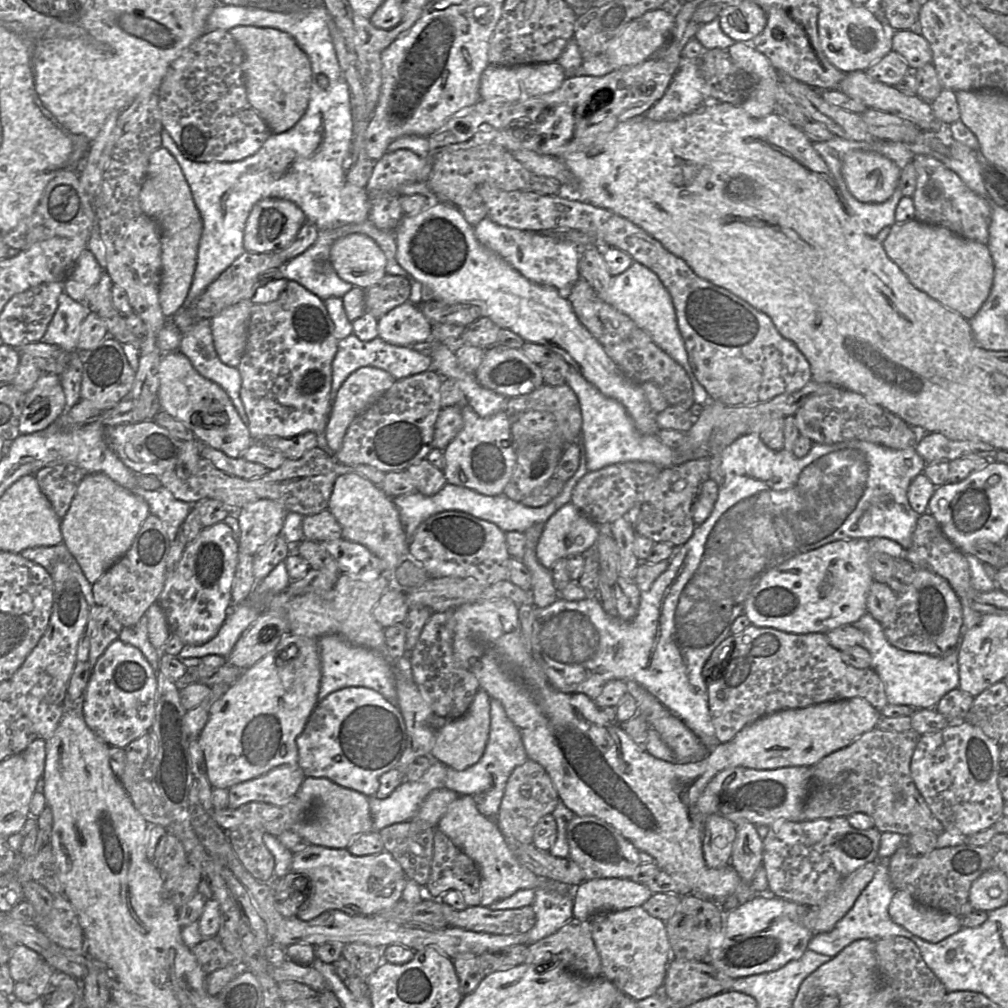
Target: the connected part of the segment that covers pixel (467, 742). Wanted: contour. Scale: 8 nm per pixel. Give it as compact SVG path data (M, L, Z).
M479 689L462 717L449 720L436 731L434 745L429 756L455 770L464 770L474 765L481 758L489 736L490 700L488 693Z

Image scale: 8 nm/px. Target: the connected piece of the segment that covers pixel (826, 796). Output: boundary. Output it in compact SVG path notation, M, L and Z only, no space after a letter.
M879 728L863 734L849 746L824 757L811 767L811 782L803 808L804 821L833 817L848 817L854 813L870 816L881 833L892 832L909 836L920 831L939 835L944 831L915 786L910 773L911 758L920 735L913 729L905 732L884 731Z

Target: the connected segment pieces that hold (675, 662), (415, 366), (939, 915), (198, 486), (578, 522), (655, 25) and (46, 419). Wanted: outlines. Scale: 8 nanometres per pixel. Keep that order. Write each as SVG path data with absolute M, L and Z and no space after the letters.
M759 434L742 436L727 446L721 452L721 466L725 481L719 487L718 498L712 513L700 525L697 525L690 539L679 548L669 559L667 569L652 583L647 591L640 594L640 604L637 615L631 621L624 621L618 616L608 615L599 602L588 596L579 601L568 601L557 598L555 602L544 608L536 608L533 629L531 634L533 657L542 668L550 684L558 691L564 693L584 693L593 701L600 695L604 685L610 680L634 681L643 686L660 703L678 716L708 748L714 747L718 742L715 736L708 705L708 691L702 671L713 650L730 633L734 620L744 613L745 601L752 590L769 570L785 561L829 543L851 539L886 538L899 543L905 550L912 544L912 535L915 530L918 515L909 504L908 489L913 479L923 474L926 462L916 452L915 447L903 450L894 450L866 441L847 441L834 445L813 444L810 452L803 458L796 458L793 452L782 449L774 451L768 448Z
M352 333L338 341L337 352L332 362L331 403L334 402L337 392L346 378L352 372L364 366L372 366L385 370L397 380L431 369L432 359L431 356L421 354L410 346L394 345L379 336L369 341L363 341Z
M906 890L895 891L888 912L893 922L929 943L939 943L962 929L961 917L924 906Z
M315 447L298 459L286 459L278 469L271 470L265 476L253 480L227 474L204 458L199 460L197 472L188 479L179 478L175 470L166 471L158 478L163 489L168 490L176 499L184 502L195 503L204 498L211 498L238 511L260 499L270 499L280 503L288 512L309 516L328 509L334 483L340 475L346 473L360 474L376 485L380 485L386 475L385 472L367 464L343 464L335 456Z
M569 502L544 524L536 548L537 559L544 567L551 569L561 558L583 555L595 544L600 532L599 525Z
M666 10L648 11L629 22L606 44L603 53L613 70L638 65L669 41L674 25L674 15Z
M43 372L36 381L33 389L27 393L20 417L20 433L27 435L46 429L62 415L65 404L66 396L61 384L60 376Z

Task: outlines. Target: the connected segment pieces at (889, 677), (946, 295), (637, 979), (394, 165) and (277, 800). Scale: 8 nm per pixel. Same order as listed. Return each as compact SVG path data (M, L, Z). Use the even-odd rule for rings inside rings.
M869 612L852 625L863 633L862 647L871 655L871 668L882 680L889 704L907 705L915 710L932 709L946 693L958 688L958 650L946 657L937 657L898 649L889 643L882 624Z
M914 219L895 223L882 245L887 256L915 288L968 321L978 313L991 292L994 263L985 244L961 237L947 228Z
M642 906L597 912L589 922L601 960L601 976L635 1001L651 997L662 989L671 960L665 922L649 915Z
M399 149L387 152L376 161L372 169L372 175L366 185L370 196L370 211L368 220L378 229L394 232L405 216L400 205L398 188L406 183L426 182L433 167L433 155L423 158L407 149Z
M298 763L280 765L261 776L230 787L227 807L236 809L249 802L283 806L296 795L305 778Z

